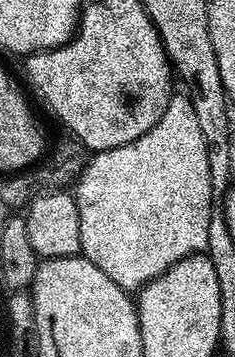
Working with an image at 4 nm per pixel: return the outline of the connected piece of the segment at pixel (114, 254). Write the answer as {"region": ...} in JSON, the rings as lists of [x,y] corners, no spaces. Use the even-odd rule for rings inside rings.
{"region":[[[172,96],[157,124],[145,131],[145,135],[133,139],[133,143],[104,149],[92,157],[95,158],[82,166],[73,185],[77,215],[81,219],[81,253],[101,267],[117,287],[138,291],[179,261],[206,250],[213,208],[209,155],[190,96]]]}

